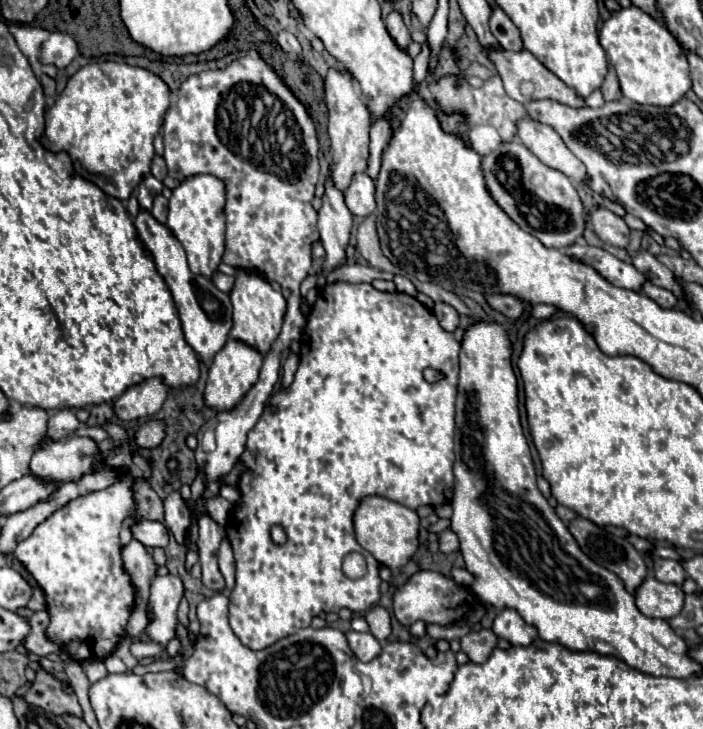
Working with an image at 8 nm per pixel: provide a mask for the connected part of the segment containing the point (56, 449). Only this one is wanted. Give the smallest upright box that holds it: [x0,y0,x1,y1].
[30,436,98,482]

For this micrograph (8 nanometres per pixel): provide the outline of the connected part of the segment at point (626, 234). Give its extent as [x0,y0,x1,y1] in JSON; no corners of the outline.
[590,208,630,248]

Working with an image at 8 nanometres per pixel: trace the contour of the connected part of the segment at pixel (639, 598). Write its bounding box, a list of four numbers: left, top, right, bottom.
[636,578,684,618]

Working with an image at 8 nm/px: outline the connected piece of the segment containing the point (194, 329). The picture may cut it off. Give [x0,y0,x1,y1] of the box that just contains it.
[134,208,232,362]

